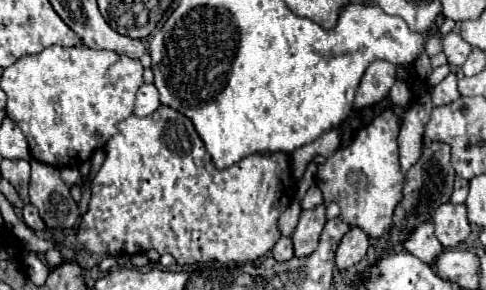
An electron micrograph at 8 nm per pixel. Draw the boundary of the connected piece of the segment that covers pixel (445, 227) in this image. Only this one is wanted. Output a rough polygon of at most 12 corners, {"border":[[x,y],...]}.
{"border":[[442,203],[436,239],[454,247],[470,235],[464,205]]}

